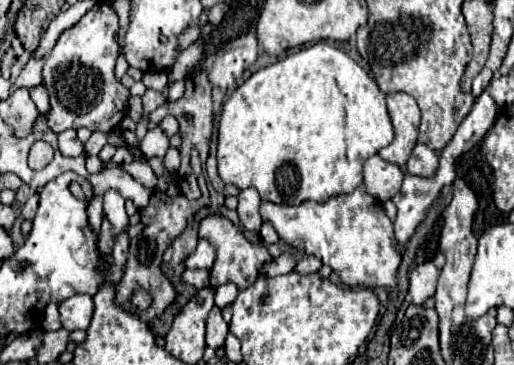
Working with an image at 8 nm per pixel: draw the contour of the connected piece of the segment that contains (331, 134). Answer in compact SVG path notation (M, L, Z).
M320 41L316 45L310 45L310 47L302 47L290 55L286 55L284 59L252 73L232 95L230 99L224 103L224 109L222 109L222 115L220 115L220 125L218 125L218 173L222 177L224 183L230 183L230 185L236 185L238 189L246 189L246 187L254 187L260 197L264 201L272 201L272 203L280 203L280 205L298 205L302 201L326 201L334 195L340 195L340 193L352 193L360 183L362 183L362 165L368 157L376 155L382 147L390 145L394 137L394 131L392 131L392 123L390 123L390 115L388 115L388 109L386 109L386 99L384 99L384 93L380 93L376 81L352 59L348 57L342 49L336 49L334 45L326 43L326 41Z

